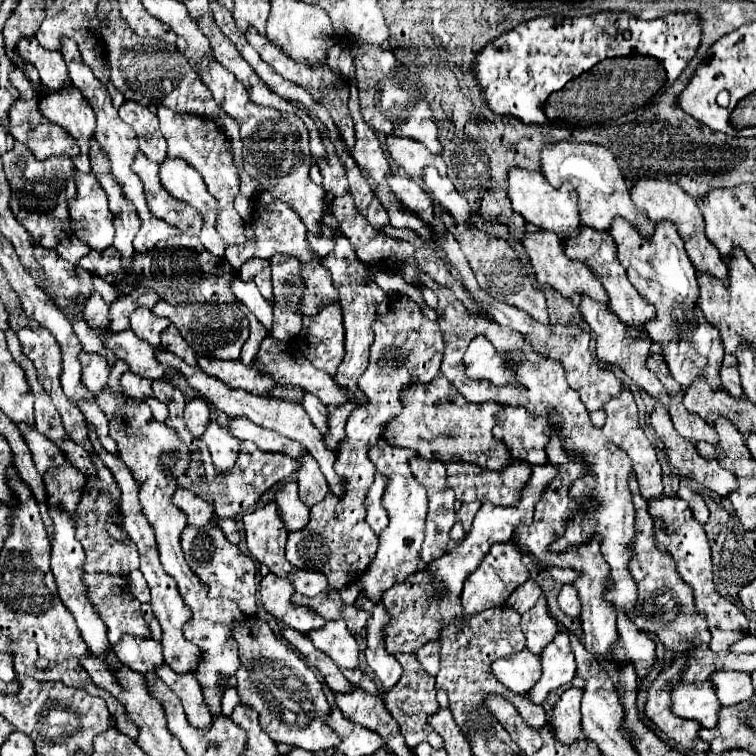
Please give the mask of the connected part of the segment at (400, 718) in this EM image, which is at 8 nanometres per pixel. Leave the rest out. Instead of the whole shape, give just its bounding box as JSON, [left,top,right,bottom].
[385,666,443,748]

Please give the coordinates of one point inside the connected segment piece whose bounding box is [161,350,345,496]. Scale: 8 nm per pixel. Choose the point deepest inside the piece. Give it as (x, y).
(292, 421)

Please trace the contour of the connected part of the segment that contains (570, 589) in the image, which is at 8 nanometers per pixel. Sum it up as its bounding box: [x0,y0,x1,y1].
[559,584,581,616]

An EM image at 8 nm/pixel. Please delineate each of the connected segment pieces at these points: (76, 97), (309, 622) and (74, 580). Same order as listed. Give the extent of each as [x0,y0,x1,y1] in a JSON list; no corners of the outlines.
[[39,86,95,172],[259,574,325,632],[49,508,109,656]]

